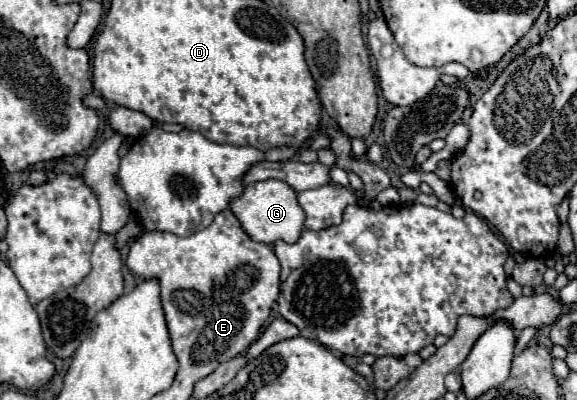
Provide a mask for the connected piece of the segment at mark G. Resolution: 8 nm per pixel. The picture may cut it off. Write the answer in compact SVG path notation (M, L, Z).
M268 179L268 181L246 185L244 195L232 201L230 211L240 219L242 229L258 243L266 243L266 245L274 245L276 241L296 243L304 231L306 217L304 211L300 209L296 191L280 179Z

